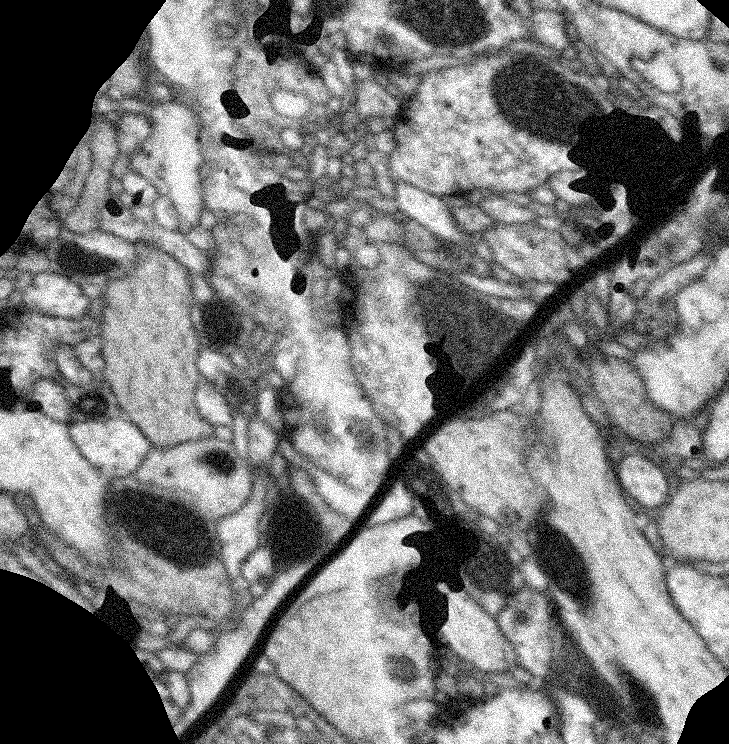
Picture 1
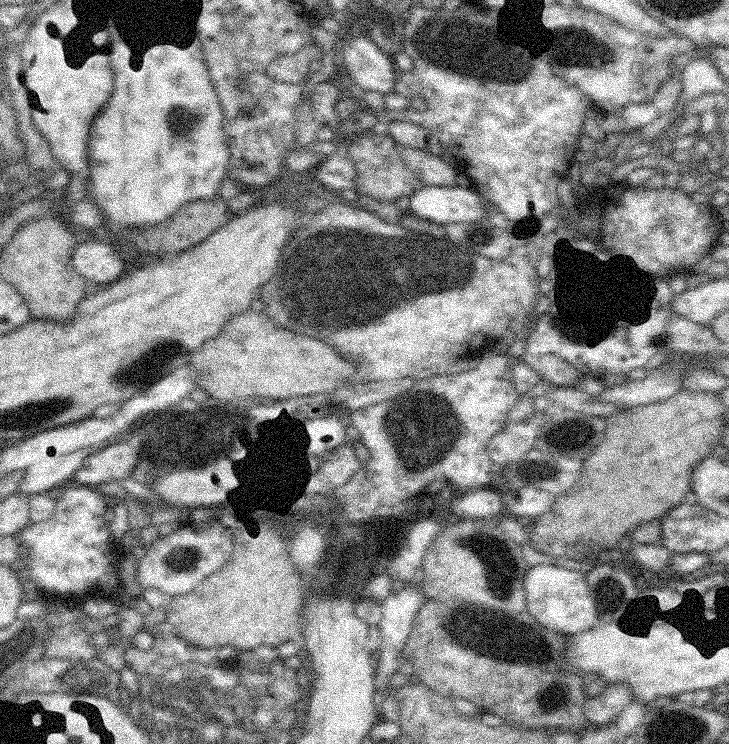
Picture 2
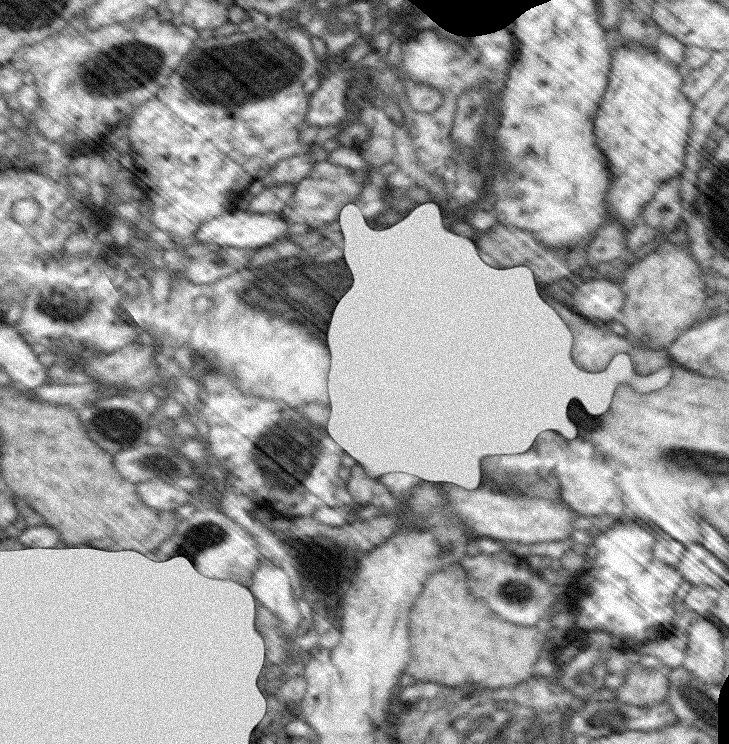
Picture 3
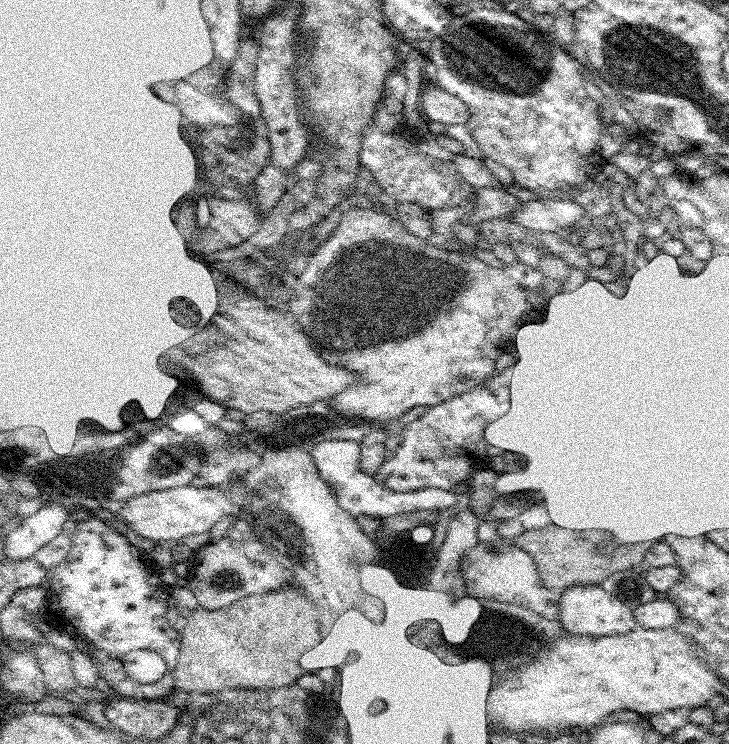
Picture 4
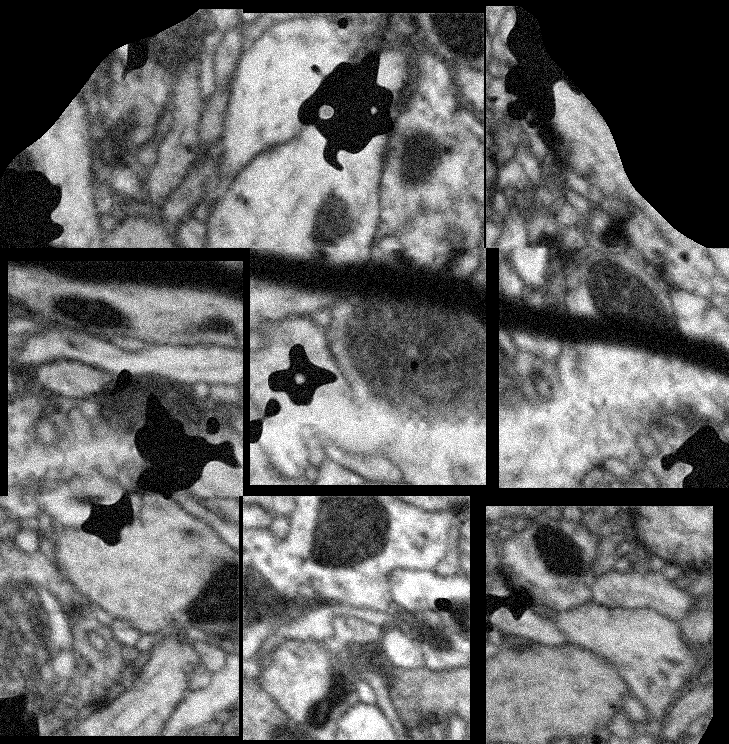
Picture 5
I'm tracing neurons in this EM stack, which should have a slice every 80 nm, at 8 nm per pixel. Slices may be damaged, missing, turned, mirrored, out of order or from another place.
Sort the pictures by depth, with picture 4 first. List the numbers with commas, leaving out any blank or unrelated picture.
4, 1, 3, 2, 5

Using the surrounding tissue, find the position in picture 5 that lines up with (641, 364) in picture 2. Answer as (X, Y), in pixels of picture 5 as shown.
(566, 611)

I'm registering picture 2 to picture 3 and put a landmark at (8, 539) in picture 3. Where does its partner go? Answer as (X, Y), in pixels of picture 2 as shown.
(675, 555)

